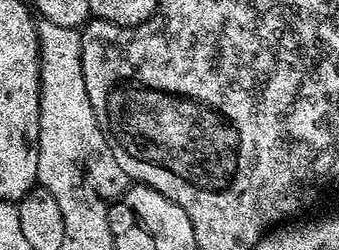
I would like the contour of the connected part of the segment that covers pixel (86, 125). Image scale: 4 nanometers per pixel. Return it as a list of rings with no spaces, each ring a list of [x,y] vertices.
[[[41,20],[37,22],[37,43],[39,44],[39,56],[41,57],[41,91],[39,92],[39,168],[37,169],[37,181],[40,189],[47,189],[47,184],[53,184],[55,192],[63,192],[63,180],[65,180],[65,162],[87,162],[91,166],[95,178],[99,180],[101,192],[105,196],[99,198],[101,204],[111,204],[121,197],[131,185],[129,179],[115,164],[115,156],[111,156],[111,148],[105,150],[107,140],[103,140],[103,134],[97,123],[95,112],[91,108],[91,100],[87,100],[87,84],[83,84],[83,60],[81,59],[81,30],[63,28],[63,24],[51,24]]]

